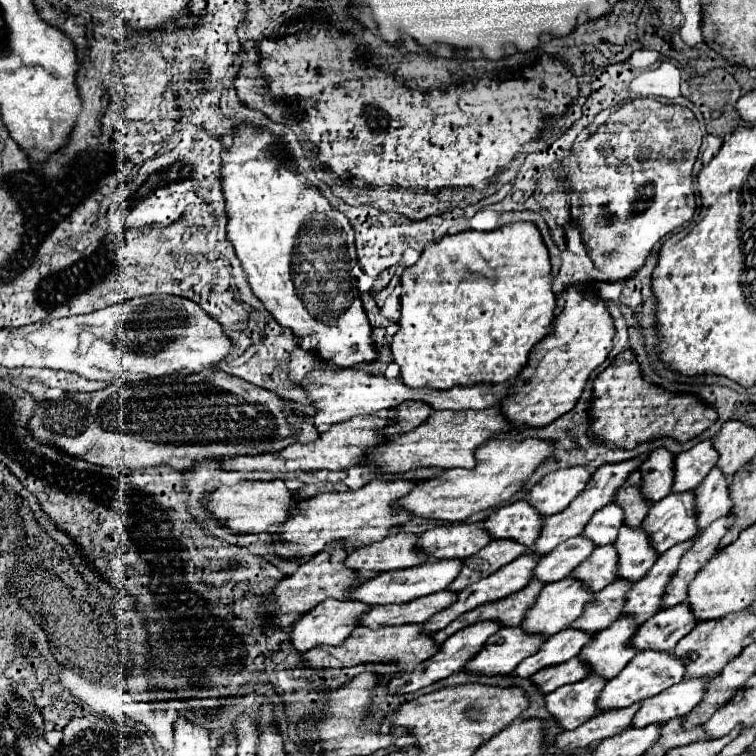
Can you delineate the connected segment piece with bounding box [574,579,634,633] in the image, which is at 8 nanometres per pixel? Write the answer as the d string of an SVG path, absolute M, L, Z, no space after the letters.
M618 579L606 589L598 591L598 601L594 601L594 605L590 605L590 609L586 609L586 613L582 613L578 621L574 621L574 629L598 633L610 627L618 617L622 617L626 593L632 589L632 585L634 581Z

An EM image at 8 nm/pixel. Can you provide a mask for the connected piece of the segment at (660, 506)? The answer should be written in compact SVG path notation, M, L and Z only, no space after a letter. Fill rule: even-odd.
M690 489L670 493L656 501L654 509L650 509L650 517L646 517L642 525L650 529L650 537L654 537L658 553L664 553L676 543L690 539L698 531L696 519L696 493Z

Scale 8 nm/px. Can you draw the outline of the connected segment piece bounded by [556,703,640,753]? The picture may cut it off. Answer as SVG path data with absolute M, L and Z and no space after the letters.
M634 703L626 709L610 709L610 711L600 711L592 719L588 719L584 725L572 731L564 731L556 737L556 745L560 749L574 751L578 747L588 747L596 745L606 737L622 733L626 727L630 727L636 711L640 709L640 703Z

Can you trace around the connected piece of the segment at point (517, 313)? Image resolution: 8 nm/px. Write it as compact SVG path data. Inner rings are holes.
M518 221L494 231L470 229L446 235L440 243L428 245L418 263L402 273L400 329L390 345L394 363L400 365L400 379L414 389L514 381L526 367L532 347L552 333L554 309L548 249L534 223Z

